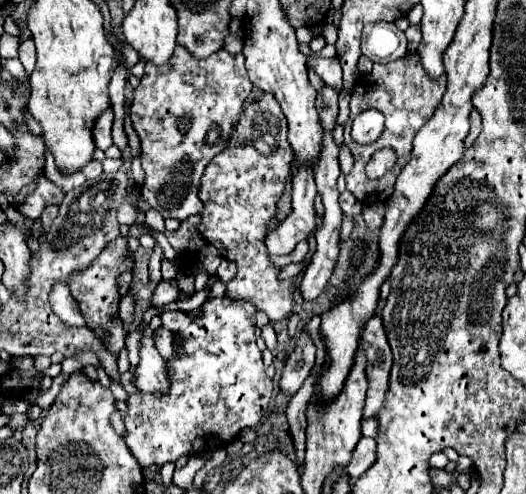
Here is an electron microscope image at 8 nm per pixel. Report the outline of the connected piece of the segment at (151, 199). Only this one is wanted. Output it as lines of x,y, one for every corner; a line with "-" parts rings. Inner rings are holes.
176,46
168,64
164,66
154,66
150,62
146,64
146,74
140,80
138,88
134,90
130,118
140,138
140,160
146,172
142,198
150,208
158,210
164,218
176,218
176,220
186,220
192,214
200,214
204,206
198,198
198,192
204,168
208,166
208,162
212,162
216,154
224,150
224,146
228,146
228,138
232,136
232,130
240,120
240,114
244,112
244,102
250,98
252,88
254,86
248,80
244,68
244,56
242,54
234,56
228,54
226,50
220,50
206,60
196,60
188,54
184,46
-
170,102
190,102
182,108
178,126
170,126

